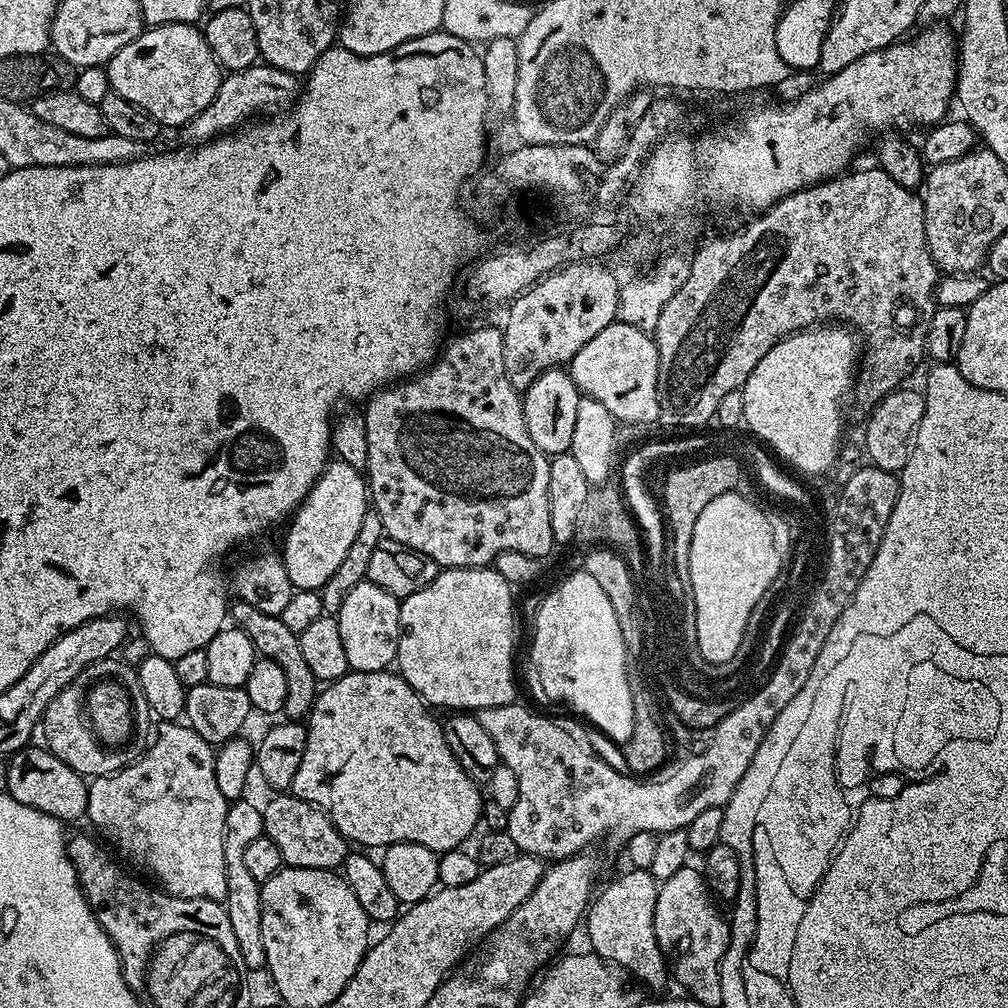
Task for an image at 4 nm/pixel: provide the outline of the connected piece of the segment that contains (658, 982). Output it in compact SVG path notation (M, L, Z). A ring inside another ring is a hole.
M632 868L616 876L604 889L595 893L588 905L586 928L591 951L606 962L622 966L645 989L660 988L670 980L670 964L666 954L654 938L654 902L658 902L660 884L652 873L642 868Z

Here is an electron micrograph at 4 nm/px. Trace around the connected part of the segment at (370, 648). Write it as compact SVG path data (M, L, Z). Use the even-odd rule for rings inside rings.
M365 578L350 590L350 594L346 594L346 602L342 602L336 621L338 630L342 630L342 647L346 649L346 662L351 671L383 672L395 665L400 641L400 601L394 594L382 590L382 586L374 586Z

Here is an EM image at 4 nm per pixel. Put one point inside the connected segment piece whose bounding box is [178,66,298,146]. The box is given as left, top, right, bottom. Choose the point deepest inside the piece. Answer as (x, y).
(241, 96)

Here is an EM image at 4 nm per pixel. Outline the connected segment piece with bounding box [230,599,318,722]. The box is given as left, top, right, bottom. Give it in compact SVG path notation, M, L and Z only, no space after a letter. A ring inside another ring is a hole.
M237 599L231 605L230 620L235 627L244 631L246 638L250 638L252 645L267 659L278 662L278 666L282 666L282 674L286 674L286 702L283 715L292 722L303 721L312 711L316 701L318 682L302 655L298 633L288 629L286 622L282 622L282 618L277 613L267 612L262 610L259 604L251 604L242 599Z

